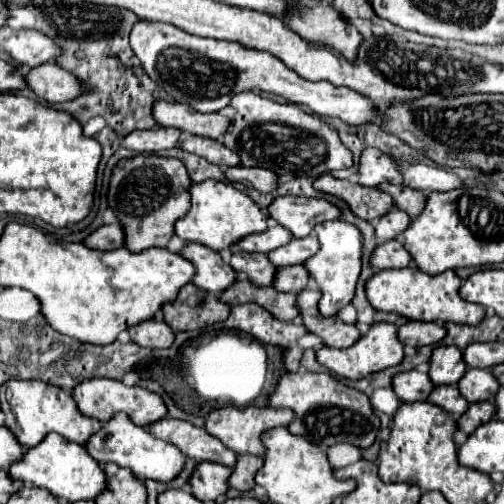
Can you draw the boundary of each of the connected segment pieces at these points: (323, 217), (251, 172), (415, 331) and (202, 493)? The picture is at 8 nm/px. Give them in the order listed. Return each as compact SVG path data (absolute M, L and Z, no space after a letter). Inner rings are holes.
M276 197L268 215L278 221L284 229L292 233L292 237L306 237L318 223L338 219L340 209L328 203L326 199L308 199L308 197Z
M228 167L224 169L224 175L230 183L242 183L250 189L256 189L256 191L262 191L262 193L268 193L268 191L274 191L276 187L276 175L268 169L260 169L260 167L252 167L252 169L246 169L246 167Z
M406 321L398 329L398 341L402 345L410 347L422 347L422 345L434 345L444 337L444 327L432 321Z
M210 461L198 463L188 479L192 495L200 501L216 501L218 495L224 495L228 489L228 473L232 473L232 469L226 465Z

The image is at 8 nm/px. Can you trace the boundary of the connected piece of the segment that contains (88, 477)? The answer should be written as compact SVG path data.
M48 433L38 445L30 447L20 461L8 467L10 479L36 485L40 489L48 489L58 501L80 501L80 499L96 499L96 495L106 487L106 477L96 459L84 453L82 445L66 441L58 433Z

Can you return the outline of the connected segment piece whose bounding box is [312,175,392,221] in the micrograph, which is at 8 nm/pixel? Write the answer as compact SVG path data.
M320 175L314 179L312 185L316 191L342 199L356 217L366 221L382 217L392 205L392 197L388 197L388 193L376 187L362 187L350 181L342 181L332 175Z

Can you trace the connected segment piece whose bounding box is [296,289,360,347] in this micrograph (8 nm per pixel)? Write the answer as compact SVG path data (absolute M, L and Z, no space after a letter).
M304 289L296 295L296 305L304 327L310 333L322 337L326 347L350 347L360 337L360 331L354 325L348 325L336 317L322 317L316 309L318 299L320 291L316 289Z

